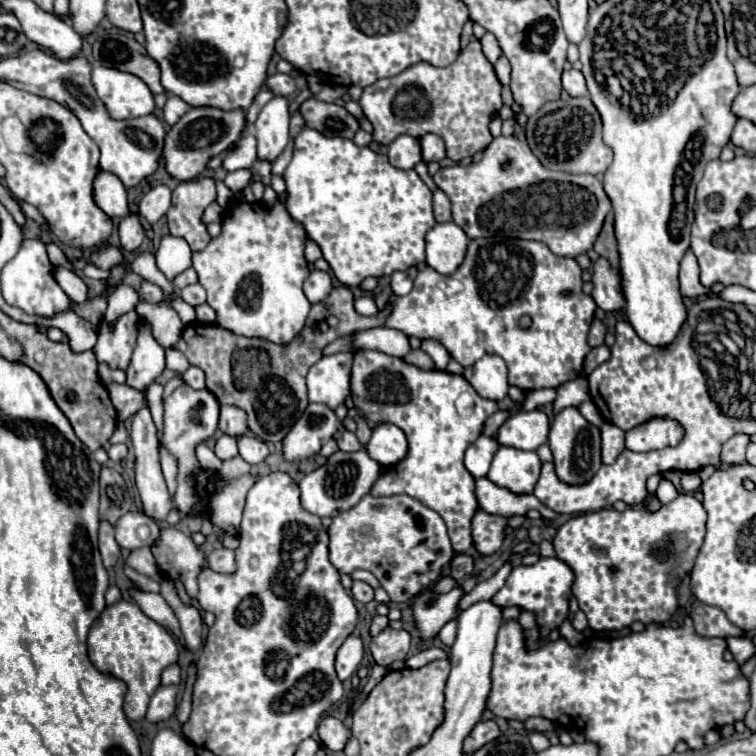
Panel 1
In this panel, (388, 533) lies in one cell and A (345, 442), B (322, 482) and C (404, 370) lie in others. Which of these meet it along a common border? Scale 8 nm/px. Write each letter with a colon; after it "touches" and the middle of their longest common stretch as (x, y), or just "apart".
A: apart
B: touches (351, 507)
C: touches (423, 505)

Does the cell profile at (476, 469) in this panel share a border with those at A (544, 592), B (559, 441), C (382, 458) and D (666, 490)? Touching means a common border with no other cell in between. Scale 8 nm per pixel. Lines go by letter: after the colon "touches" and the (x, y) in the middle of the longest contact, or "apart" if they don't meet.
A: apart
B: apart
C: apart
D: apart

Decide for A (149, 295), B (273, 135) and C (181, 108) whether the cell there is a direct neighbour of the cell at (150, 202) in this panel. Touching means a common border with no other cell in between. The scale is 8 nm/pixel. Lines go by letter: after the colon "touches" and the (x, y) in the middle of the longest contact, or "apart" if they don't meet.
A: apart
B: apart
C: apart

